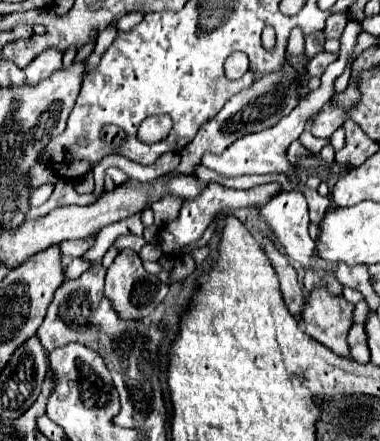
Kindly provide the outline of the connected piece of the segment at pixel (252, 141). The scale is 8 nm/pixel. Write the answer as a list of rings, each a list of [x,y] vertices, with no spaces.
[[[350,18],[348,24],[346,24],[346,28],[344,28],[344,34],[342,34],[342,38],[340,38],[340,58],[338,58],[334,64],[330,64],[330,66],[326,68],[326,72],[322,74],[322,86],[320,86],[318,90],[310,92],[308,98],[300,100],[300,104],[290,112],[290,116],[282,118],[276,126],[270,126],[270,128],[266,128],[266,130],[262,130],[262,132],[252,132],[250,136],[242,136],[242,140],[236,140],[234,144],[230,144],[230,148],[226,148],[226,152],[222,152],[222,154],[218,154],[218,156],[214,156],[212,152],[204,154],[204,156],[202,156],[202,164],[204,164],[206,168],[212,168],[214,172],[218,172],[218,174],[222,174],[222,176],[268,174],[268,172],[284,172],[284,174],[290,174],[290,172],[292,172],[292,170],[290,170],[292,166],[290,166],[290,162],[286,160],[286,148],[290,146],[290,142],[298,140],[298,136],[302,134],[302,130],[304,130],[304,126],[306,126],[306,120],[308,120],[314,112],[318,112],[324,104],[328,104],[328,100],[332,98],[332,94],[334,94],[334,80],[336,80],[336,78],[344,72],[344,68],[348,66],[348,60],[350,60],[350,56],[352,56],[352,52],[354,52],[354,48],[356,48],[356,40],[358,40],[360,34],[362,34],[362,24],[360,24],[358,20],[354,20],[354,18]]]

